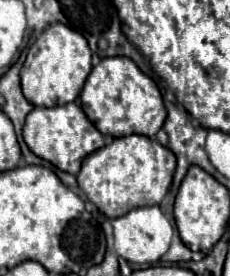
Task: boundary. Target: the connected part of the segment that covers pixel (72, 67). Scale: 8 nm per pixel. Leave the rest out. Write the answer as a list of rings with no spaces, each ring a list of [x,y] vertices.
[[[54,23],[36,39],[36,43],[28,49],[28,57],[22,65],[22,93],[34,107],[58,107],[78,99],[84,81],[92,69],[92,53],[88,41],[80,37],[74,29],[66,25]]]

